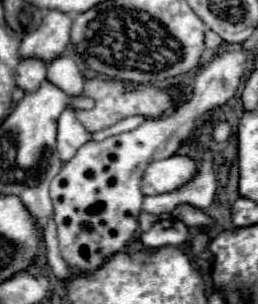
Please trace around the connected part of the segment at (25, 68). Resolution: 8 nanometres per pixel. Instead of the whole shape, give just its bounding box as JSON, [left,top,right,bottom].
[16,60,46,92]

